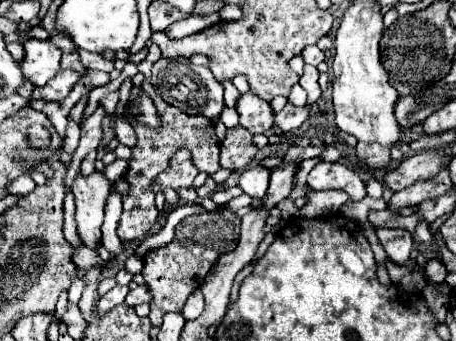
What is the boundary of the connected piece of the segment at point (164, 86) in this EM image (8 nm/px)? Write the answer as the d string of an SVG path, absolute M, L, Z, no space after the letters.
M163 57L159 63L153 65L153 85L157 93L171 105L183 109L189 115L203 115L207 119L217 119L225 105L223 101L223 87L215 81L213 73L207 67L193 65L189 57Z

